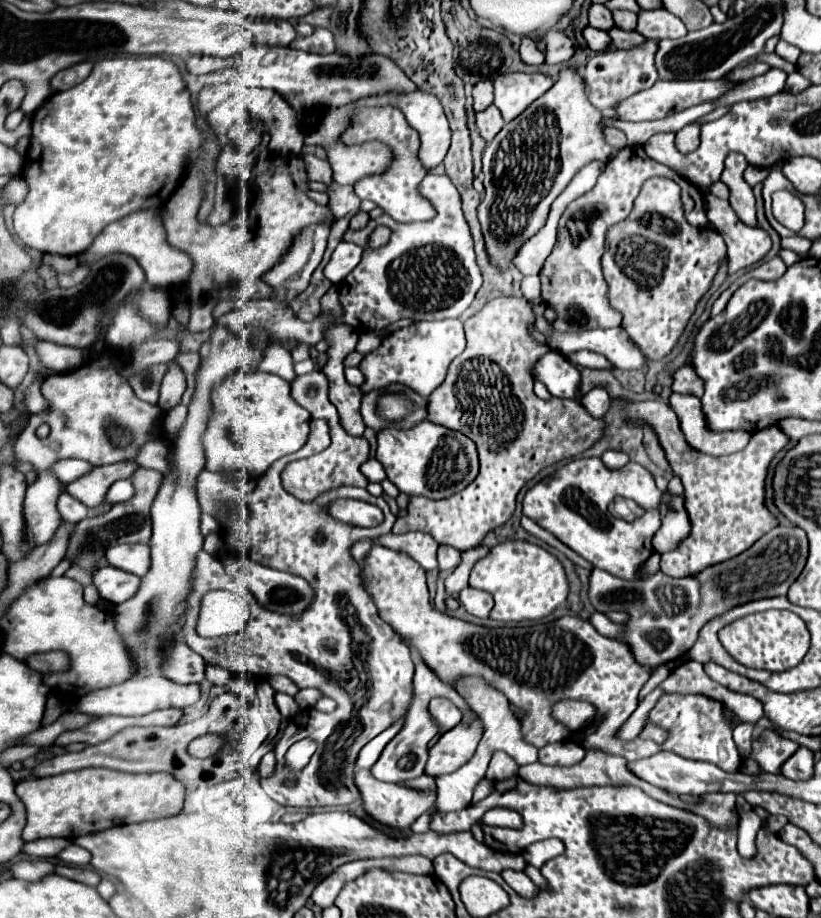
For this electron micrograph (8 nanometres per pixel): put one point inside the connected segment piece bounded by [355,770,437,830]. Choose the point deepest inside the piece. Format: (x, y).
(394, 805)

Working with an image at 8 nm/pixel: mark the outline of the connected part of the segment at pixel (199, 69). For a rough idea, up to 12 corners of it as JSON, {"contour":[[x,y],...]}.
{"contour":[[189,56],[185,64],[191,74],[229,66],[229,60],[213,56]]}

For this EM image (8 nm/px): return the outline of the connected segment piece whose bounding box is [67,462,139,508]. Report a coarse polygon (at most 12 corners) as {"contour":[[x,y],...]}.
{"contour":[[135,462],[97,466],[67,492],[87,508],[105,502],[109,486],[131,478]]}

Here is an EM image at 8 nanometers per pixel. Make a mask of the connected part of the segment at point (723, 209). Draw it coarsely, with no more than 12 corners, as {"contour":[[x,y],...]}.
{"contour":[[705,196],[709,222],[725,238],[729,274],[771,250],[769,234],[745,226],[727,200]]}

